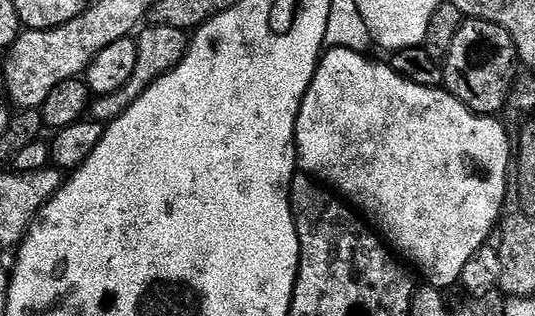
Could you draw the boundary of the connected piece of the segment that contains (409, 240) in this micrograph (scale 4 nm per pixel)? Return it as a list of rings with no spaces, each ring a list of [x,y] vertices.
[[[334,46],[322,53],[321,61],[317,64],[317,71],[307,88],[301,111],[297,117],[297,160],[300,169],[310,176],[324,180],[334,191],[340,192],[346,199],[353,198],[349,199],[352,205],[364,211],[379,227],[380,233],[414,267],[417,265],[425,273],[424,281],[428,285],[438,288],[453,285],[456,287],[461,281],[463,268],[467,268],[467,260],[471,260],[471,256],[475,256],[475,252],[479,252],[479,248],[490,241],[489,233],[496,228],[497,221],[501,218],[501,209],[505,206],[505,185],[508,182],[510,185],[511,182],[510,131],[502,119],[502,123],[500,122],[500,117],[472,110],[466,102],[461,102],[454,94],[449,93],[448,89],[414,80],[402,73],[400,69],[392,70],[387,63],[376,62],[375,59],[368,58],[369,56],[368,53],[349,50],[343,46]]]

